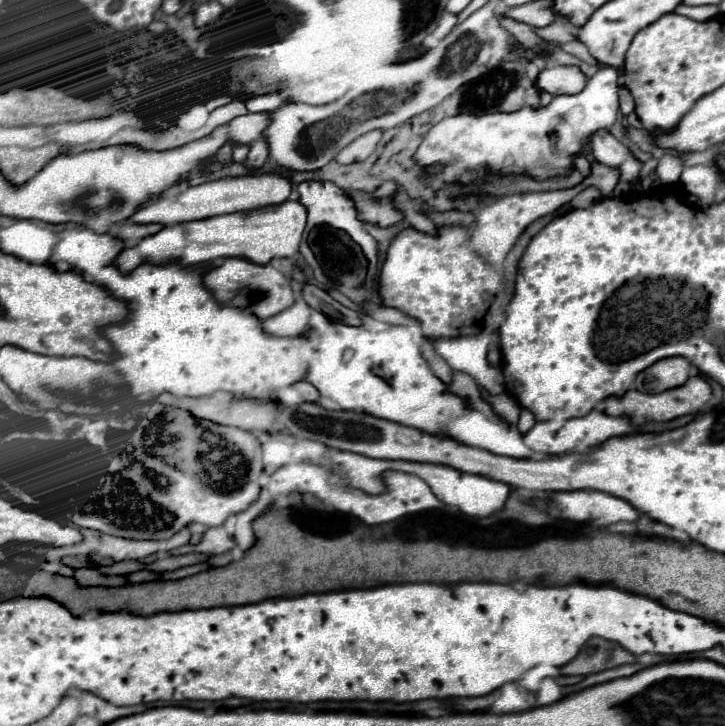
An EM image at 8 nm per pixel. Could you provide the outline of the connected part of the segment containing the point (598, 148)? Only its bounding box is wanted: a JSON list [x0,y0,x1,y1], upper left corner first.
[590,130,642,182]

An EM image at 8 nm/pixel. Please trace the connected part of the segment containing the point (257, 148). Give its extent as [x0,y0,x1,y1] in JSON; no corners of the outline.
[246,136,268,168]

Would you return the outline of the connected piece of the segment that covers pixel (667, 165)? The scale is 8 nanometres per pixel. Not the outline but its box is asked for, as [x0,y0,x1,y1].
[656,154,684,186]

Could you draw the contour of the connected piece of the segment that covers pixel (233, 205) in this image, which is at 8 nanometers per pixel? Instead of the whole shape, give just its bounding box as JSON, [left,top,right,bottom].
[132,174,292,224]

